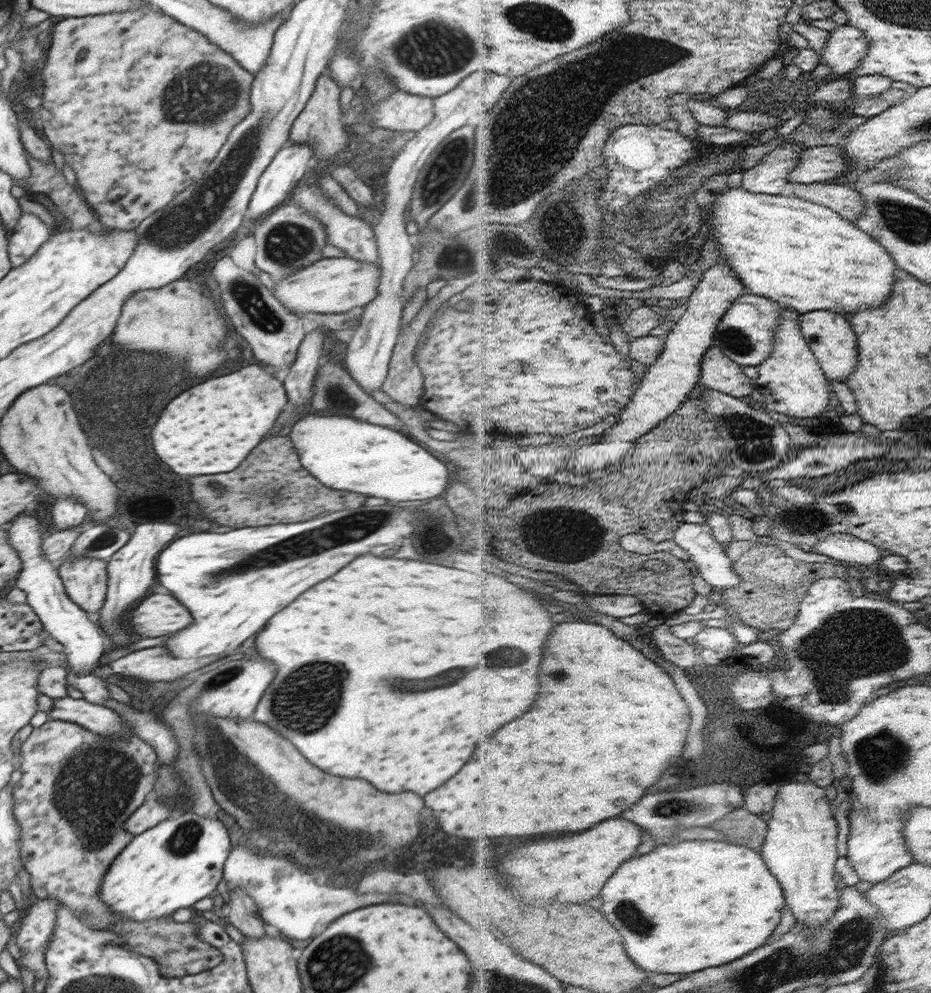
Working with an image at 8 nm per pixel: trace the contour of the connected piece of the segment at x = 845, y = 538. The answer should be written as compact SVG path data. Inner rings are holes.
M840 533L820 541L817 552L847 561L852 567L863 564L873 570L879 566L878 562L884 559L883 550L879 546L849 533Z

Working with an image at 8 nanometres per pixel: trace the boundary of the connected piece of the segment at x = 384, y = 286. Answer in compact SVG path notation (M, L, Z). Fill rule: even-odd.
M472 72L465 76L452 90L434 98L434 118L429 125L422 127L413 139L393 153L393 164L386 173L381 219L373 227L379 252L378 294L366 306L355 324L355 332L346 351L343 366L366 394L381 392L382 383L389 373L389 362L399 338L403 316L400 304L403 301L404 278L414 265L415 246L413 237L406 232L404 212L412 202L414 183L419 170L426 164L434 149L454 130L464 125L482 121L484 117L503 99L503 94L512 86L513 76L494 74L494 72ZM486 112L486 114L482 114Z

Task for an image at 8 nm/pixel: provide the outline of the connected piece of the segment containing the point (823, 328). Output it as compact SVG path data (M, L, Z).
M816 310L814 314L803 315L803 331L811 342L816 356L823 363L824 372L832 381L842 381L849 384L852 374L857 371L860 356L859 336L852 328L852 322L846 314L838 314L832 310Z

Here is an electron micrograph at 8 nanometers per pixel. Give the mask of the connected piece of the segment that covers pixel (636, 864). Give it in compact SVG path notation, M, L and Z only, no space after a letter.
M690 840L657 846L654 852L631 858L603 889L604 912L624 930L632 958L650 972L690 974L710 966L730 964L768 942L782 922L787 895L762 851L728 840Z

